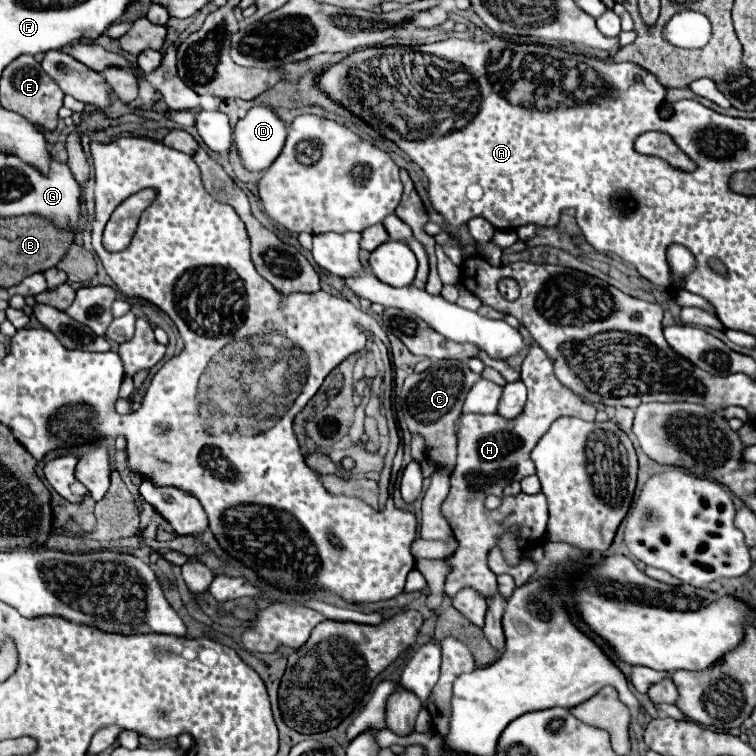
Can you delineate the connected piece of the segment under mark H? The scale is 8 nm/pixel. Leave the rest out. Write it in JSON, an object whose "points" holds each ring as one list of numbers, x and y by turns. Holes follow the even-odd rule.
{"points":[[534,344,522,364,522,382,528,388,528,400,522,416,506,420,498,414,464,414,460,418,458,460,454,472,450,474,450,492,442,502,442,514,446,516,454,538,458,540,458,552,450,560,454,570,446,578,446,596,450,600,462,588,474,588,484,598,498,594,498,582,496,574,488,566,488,554,498,546,498,540,510,528,518,526,516,544,520,550,532,548,546,540,548,504,544,494,527,495,521,492,516,496,505,497,502,496,502,490,512,480,522,480,530,474,536,474,530,452,556,418,578,416,588,422,596,418,596,406,584,402,578,394,564,388,564,384,554,376,554,362,538,344],[488,494,502,496,502,504,496,510,488,510,484,506,484,498]]}

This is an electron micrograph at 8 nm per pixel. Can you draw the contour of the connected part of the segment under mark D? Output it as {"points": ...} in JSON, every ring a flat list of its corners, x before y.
{"points":[[254,104,246,112,246,116,236,122,236,128,234,128,234,146,242,156,244,168,252,172,264,172,278,158,286,140,286,132,288,132,288,126,268,104]]}

